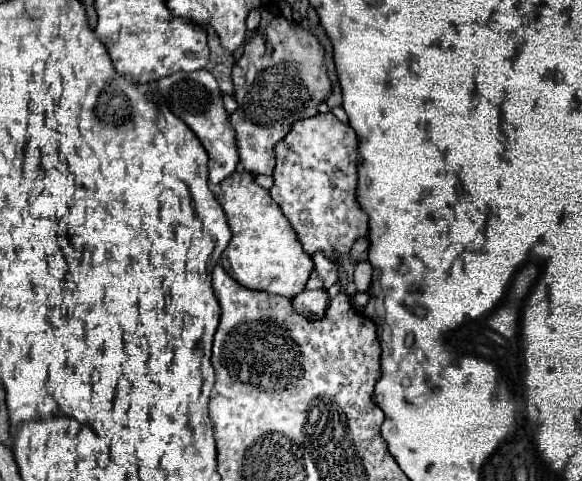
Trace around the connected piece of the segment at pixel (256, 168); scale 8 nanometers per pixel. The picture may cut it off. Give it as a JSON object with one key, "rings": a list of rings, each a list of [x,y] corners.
{"rings":[[[278,16],[268,26],[268,40],[274,44],[272,54],[266,52],[264,38],[258,32],[254,32],[254,36],[246,40],[244,54],[234,64],[234,70],[232,70],[232,82],[234,82],[234,90],[236,90],[234,98],[238,102],[238,108],[230,114],[230,124],[236,130],[240,164],[250,174],[272,174],[274,162],[276,162],[272,158],[272,146],[288,134],[288,130],[292,128],[292,124],[296,120],[318,114],[318,104],[324,102],[326,96],[330,94],[330,78],[328,78],[326,66],[324,66],[324,50],[310,30],[292,26],[284,16]]]}

